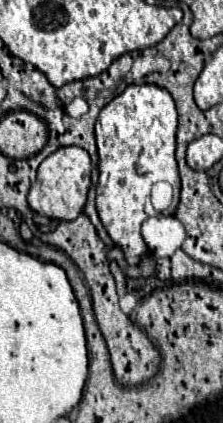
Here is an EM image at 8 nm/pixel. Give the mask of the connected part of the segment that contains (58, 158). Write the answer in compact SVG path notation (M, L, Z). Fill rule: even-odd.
M79 146L59 148L57 152L47 156L37 170L36 180L31 184L27 196L30 208L49 218L75 220L85 206L87 192L91 186L92 170L93 164L87 150L83 150Z

